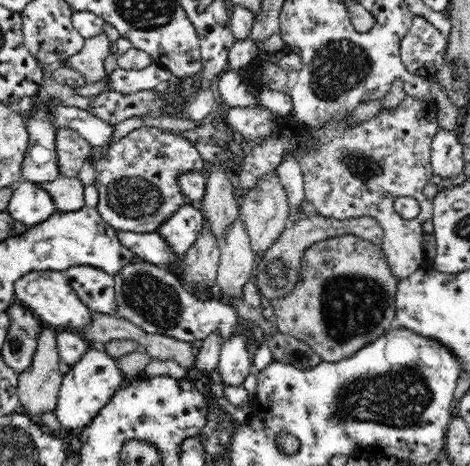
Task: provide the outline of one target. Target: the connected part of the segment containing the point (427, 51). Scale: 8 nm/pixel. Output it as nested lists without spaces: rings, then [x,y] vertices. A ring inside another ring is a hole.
[[[415,16],[402,39],[400,57],[412,75],[432,79],[444,63],[446,48],[447,36],[426,18]]]

